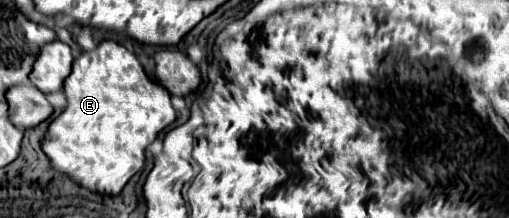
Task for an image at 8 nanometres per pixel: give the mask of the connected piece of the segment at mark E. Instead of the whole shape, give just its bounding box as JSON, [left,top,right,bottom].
[41,40,175,194]

